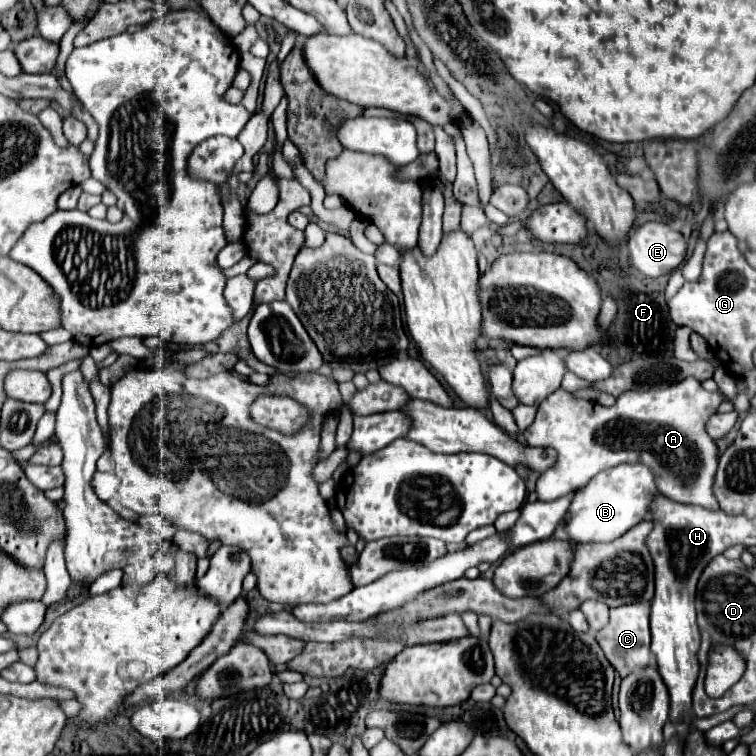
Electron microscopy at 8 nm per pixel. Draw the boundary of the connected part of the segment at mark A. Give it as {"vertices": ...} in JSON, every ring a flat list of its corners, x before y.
{"vertices":[[686,377,666,389,626,391,612,407,594,401,574,399,564,389,554,391,538,405,534,423,524,431,532,447,552,447,558,451,556,465,546,469,536,483,540,501,552,501,568,495,592,477,620,463,642,459,658,475,658,489,664,497,678,503,694,503,706,509,720,509,712,493,718,465,718,449,706,435,706,419,716,413,720,393,708,393,700,381]]}

